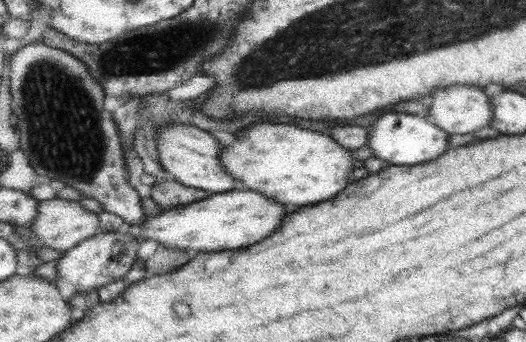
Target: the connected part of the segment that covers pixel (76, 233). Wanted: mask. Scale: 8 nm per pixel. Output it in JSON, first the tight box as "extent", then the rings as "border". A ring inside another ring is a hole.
{"extent":[31,198,98,251],"border":[[[53,198],[53,200],[39,201],[39,216],[33,220],[31,232],[35,233],[45,246],[66,251],[77,246],[82,240],[92,237],[98,224],[97,214],[84,209],[77,201]]]}

